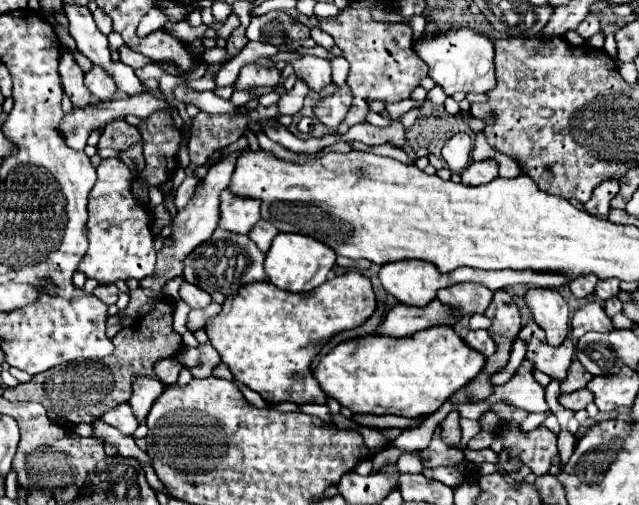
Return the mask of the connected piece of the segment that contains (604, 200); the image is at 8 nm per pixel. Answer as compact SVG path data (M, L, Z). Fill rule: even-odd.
M612 179L612 181L602 181L600 187L594 189L592 193L592 199L588 203L584 203L584 209L592 215L600 215L600 217L606 217L608 211L610 211L610 199L618 193L618 185L620 181Z

